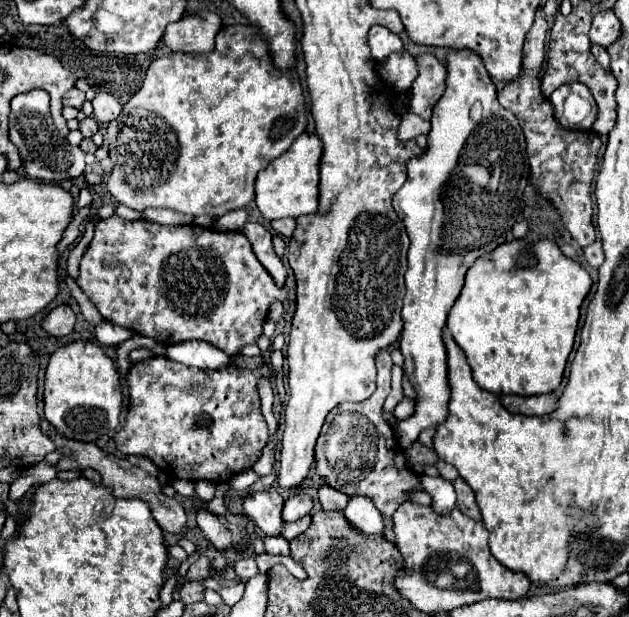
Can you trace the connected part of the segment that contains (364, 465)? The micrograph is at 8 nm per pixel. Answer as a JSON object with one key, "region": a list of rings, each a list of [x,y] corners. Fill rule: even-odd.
{"region":[[[387,350],[379,352],[377,356],[377,390],[373,392],[371,398],[363,400],[363,402],[343,402],[339,406],[335,406],[323,428],[321,428],[321,434],[317,438],[317,446],[315,446],[315,464],[317,464],[317,476],[331,488],[339,490],[339,492],[345,492],[347,496],[367,496],[373,500],[375,508],[391,518],[395,514],[395,510],[411,500],[411,492],[415,490],[421,490],[425,492],[425,488],[421,486],[419,482],[419,476],[413,474],[405,462],[395,462],[395,454],[399,452],[397,448],[397,440],[395,440],[395,434],[393,434],[393,428],[389,426],[389,422],[383,420],[381,416],[381,406],[385,402],[385,398],[389,396],[391,392],[391,368],[393,368],[393,362],[391,362],[391,356]]]}

